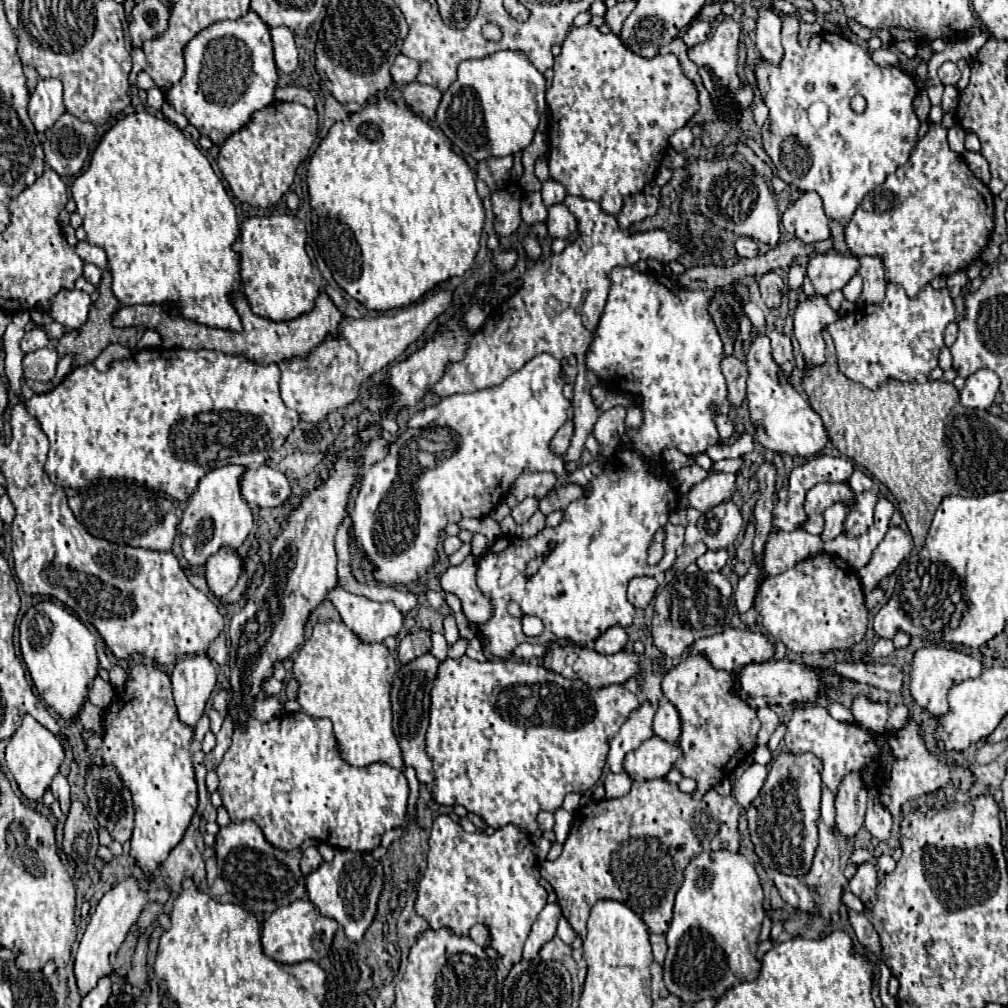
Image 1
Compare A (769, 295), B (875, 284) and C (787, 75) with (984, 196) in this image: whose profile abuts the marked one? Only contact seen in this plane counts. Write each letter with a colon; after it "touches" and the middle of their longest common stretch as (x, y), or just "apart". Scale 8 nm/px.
A: apart
B: touches (882, 262)
C: touches (883, 182)

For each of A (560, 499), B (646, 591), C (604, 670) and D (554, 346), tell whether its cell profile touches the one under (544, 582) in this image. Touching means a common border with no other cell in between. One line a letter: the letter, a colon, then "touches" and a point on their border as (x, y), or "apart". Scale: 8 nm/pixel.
A: touches (577, 498)
B: touches (627, 588)
C: touches (570, 643)
D: touches (601, 314)

